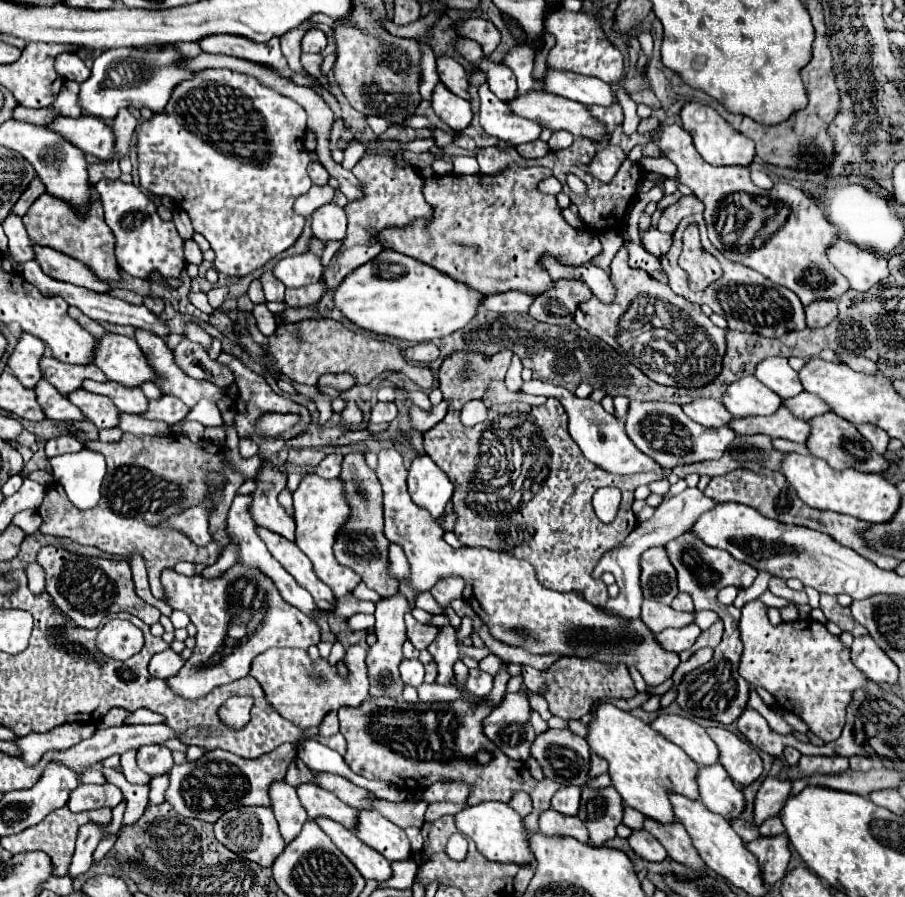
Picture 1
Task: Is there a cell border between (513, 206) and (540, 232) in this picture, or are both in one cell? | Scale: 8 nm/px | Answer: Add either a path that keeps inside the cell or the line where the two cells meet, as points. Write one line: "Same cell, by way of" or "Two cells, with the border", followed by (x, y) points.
Same cell, by way of (524, 221)

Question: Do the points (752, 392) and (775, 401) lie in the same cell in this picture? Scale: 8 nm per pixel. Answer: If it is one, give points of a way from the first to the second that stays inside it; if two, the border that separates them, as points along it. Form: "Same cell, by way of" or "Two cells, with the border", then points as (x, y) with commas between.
Same cell, by way of (764, 401)

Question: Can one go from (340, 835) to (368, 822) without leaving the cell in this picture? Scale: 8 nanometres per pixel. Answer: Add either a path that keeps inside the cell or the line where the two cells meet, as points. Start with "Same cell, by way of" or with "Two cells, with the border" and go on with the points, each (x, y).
Two cells, with the border (353, 831), (359, 840), (362, 840), (367, 846), (385, 856), (391, 863)

